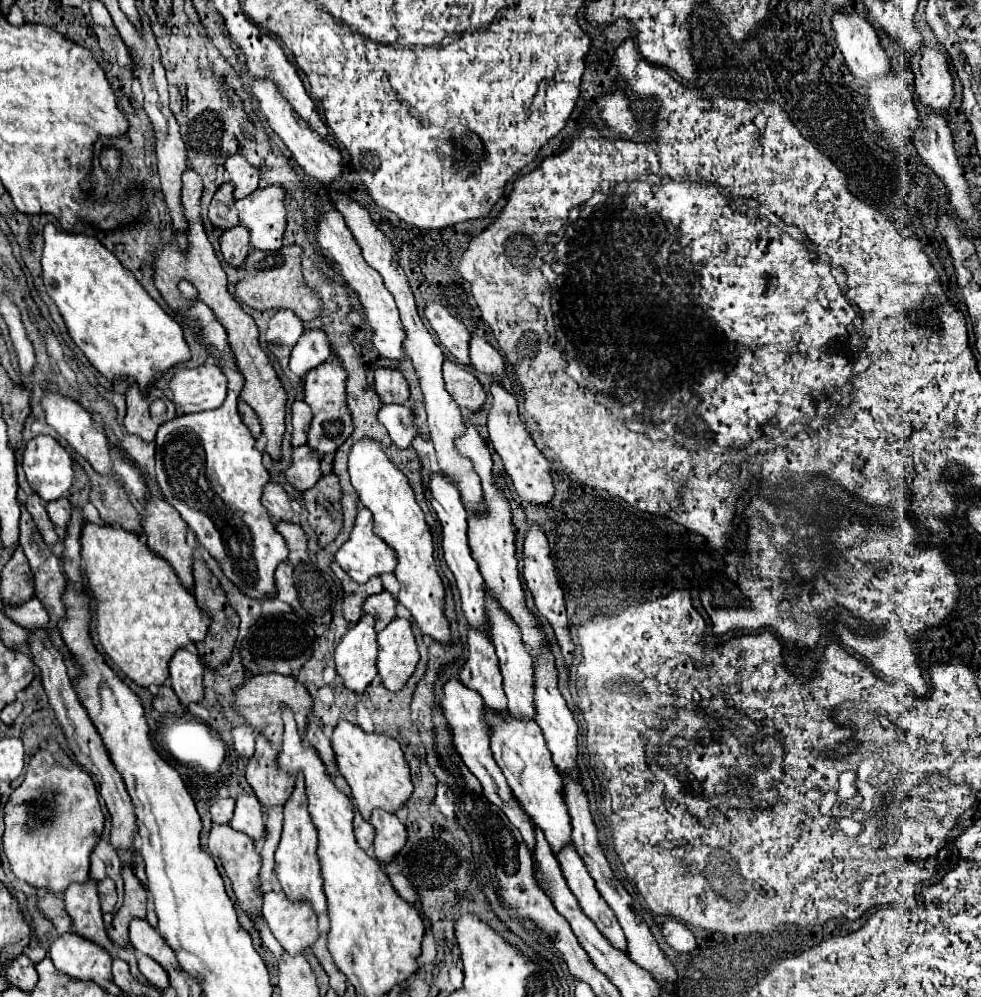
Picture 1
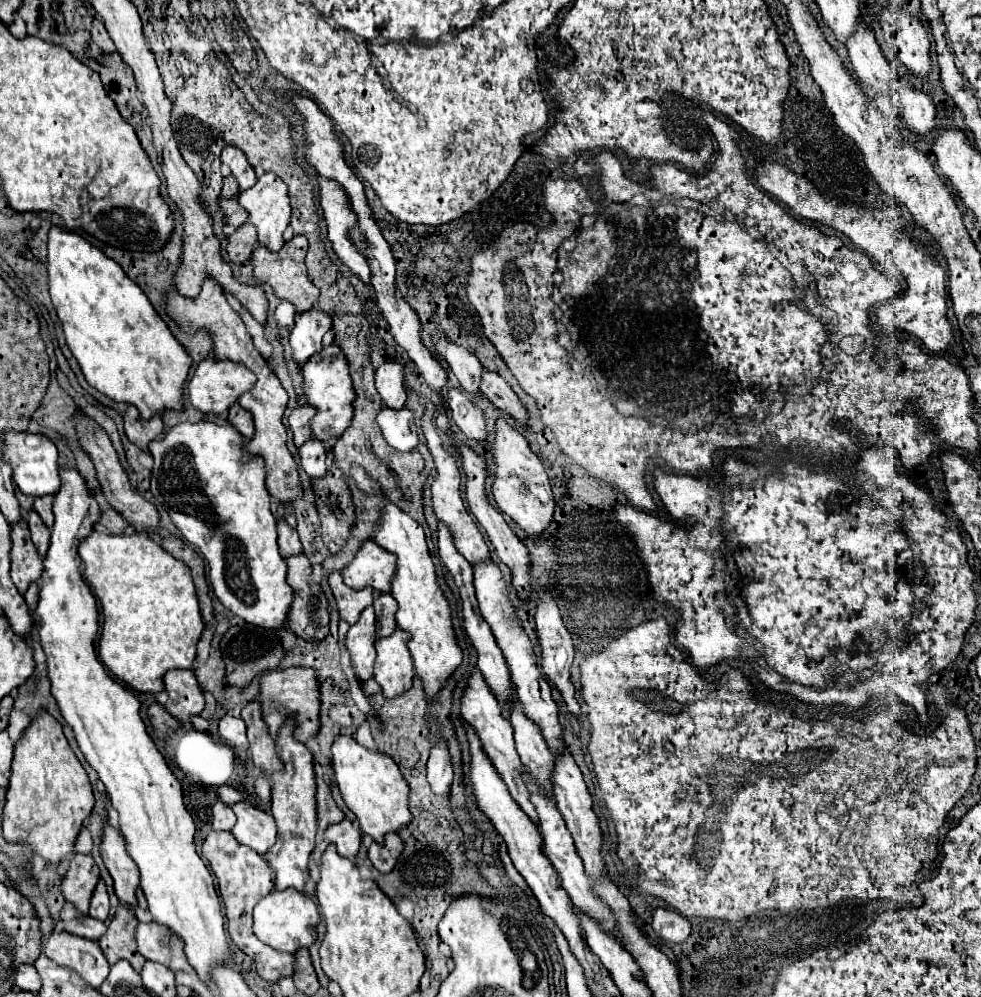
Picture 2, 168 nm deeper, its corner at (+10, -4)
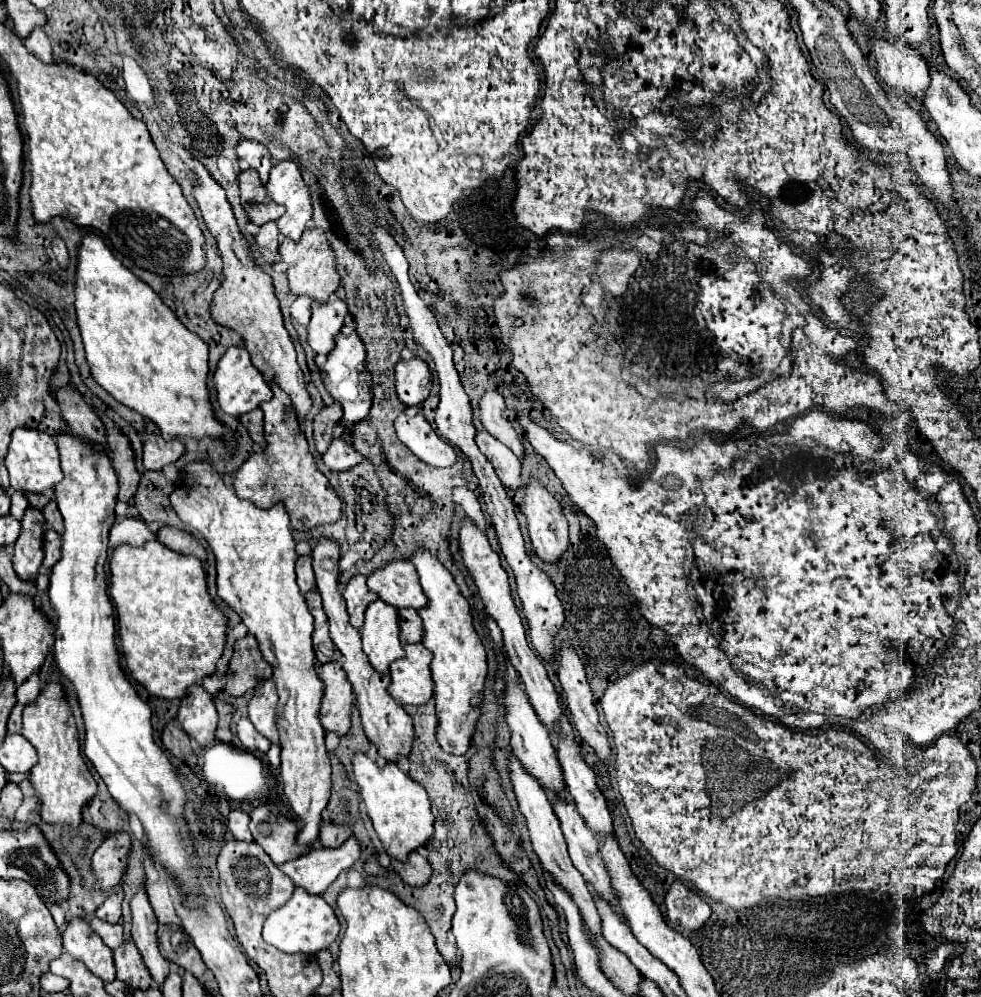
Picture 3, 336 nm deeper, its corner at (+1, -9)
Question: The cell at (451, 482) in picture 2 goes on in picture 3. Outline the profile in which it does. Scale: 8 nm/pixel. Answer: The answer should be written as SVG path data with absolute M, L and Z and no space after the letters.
M463 518L461 520L461 528L459 528L459 550L461 550L461 558L465 568L469 570L473 584L485 604L487 614L491 614L495 618L495 622L499 624L499 628L503 630L503 640L505 640L505 650L511 658L511 664L515 666L515 670L519 672L527 696L531 698L531 704L535 706L535 712L539 714L539 720L551 730L551 726L555 726L555 718L559 718L559 694L555 692L555 686L549 682L547 672L543 668L541 658L535 654L535 650L529 648L527 644L527 636L525 636L525 628L523 628L523 620L513 604L511 598L511 588L509 588L509 576L501 566L499 554L491 548L485 532L471 520L471 518Z

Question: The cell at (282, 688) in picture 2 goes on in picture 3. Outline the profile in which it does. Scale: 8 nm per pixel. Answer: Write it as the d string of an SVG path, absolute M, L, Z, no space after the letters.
M337 662L319 664L315 666L315 670L325 686L325 694L319 708L319 720L325 732L335 732L343 736L349 730L349 714L355 702L351 684L347 682L347 674Z

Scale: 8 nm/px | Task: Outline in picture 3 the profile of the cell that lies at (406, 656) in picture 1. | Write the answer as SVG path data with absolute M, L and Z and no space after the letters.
M423 644L403 646L405 656L391 662L389 694L399 704L423 704L433 696L431 682L431 652Z

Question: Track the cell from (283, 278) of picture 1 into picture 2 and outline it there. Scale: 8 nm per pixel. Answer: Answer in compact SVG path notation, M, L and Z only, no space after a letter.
M296 235L290 241L286 241L284 247L280 251L276 251L276 253L266 249L266 247L256 247L254 253L252 253L254 279L270 283L274 293L276 293L276 297L290 301L298 311L306 311L306 309L316 307L316 301L318 301L318 295L320 295L318 287L308 277L308 269L306 269L306 263L304 263L306 251L308 251L306 237Z

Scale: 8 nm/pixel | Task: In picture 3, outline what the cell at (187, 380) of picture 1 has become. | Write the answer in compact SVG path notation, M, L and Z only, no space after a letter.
M233 346L223 354L223 358L219 360L217 370L213 374L213 382L215 382L219 408L231 416L247 414L247 412L255 410L261 402L271 400L271 396L273 396L269 384L263 380L261 372L251 364L251 358L243 346Z

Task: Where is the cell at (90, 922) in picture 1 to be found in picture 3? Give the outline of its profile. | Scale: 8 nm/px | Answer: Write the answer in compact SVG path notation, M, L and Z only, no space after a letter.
M119 832L109 838L95 850L91 858L91 872L95 874L95 888L97 890L111 890L123 876L127 864L127 852L131 848L129 834Z

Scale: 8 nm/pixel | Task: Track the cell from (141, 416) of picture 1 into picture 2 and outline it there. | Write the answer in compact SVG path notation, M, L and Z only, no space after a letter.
M130 405L124 415L124 429L126 429L126 437L130 439L130 443L134 443L144 453L148 453L148 443L158 439L164 433L164 423L160 415L154 415L148 423L144 423L136 407Z

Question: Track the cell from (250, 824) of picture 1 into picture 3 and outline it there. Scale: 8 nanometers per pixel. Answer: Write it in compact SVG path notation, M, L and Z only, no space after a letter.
M257 806L249 812L251 834L257 844L269 854L269 858L279 866L283 862L295 860L309 848L295 846L295 824L287 820L281 812L269 806Z

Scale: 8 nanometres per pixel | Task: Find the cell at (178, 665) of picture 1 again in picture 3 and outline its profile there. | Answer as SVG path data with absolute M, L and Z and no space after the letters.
M191 686L181 700L177 720L181 728L197 740L199 746L207 746L215 740L217 710L213 698L203 686Z

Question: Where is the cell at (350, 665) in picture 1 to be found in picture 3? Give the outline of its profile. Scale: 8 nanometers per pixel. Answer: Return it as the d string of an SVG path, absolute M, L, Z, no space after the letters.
M375 600L365 612L365 626L361 630L363 652L367 654L371 666L385 674L389 672L389 664L395 658L403 656L403 648L399 642L399 624L397 624L397 608L385 604L383 600Z

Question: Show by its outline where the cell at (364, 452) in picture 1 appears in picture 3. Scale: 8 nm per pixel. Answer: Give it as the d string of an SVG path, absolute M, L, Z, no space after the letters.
M415 546L409 558L417 572L419 584L429 598L427 606L419 610L423 620L423 646L433 652L431 674L435 684L435 706L437 706L437 742L439 746L455 756L461 756L469 748L475 722L479 718L479 704L483 700L483 682L487 676L487 654L473 628L469 602L459 592L449 570L427 550L427 546Z

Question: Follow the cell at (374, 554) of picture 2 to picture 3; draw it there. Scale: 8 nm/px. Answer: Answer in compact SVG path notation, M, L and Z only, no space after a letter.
M409 560L387 562L367 578L367 588L395 608L415 608L427 604L419 586L417 570Z

